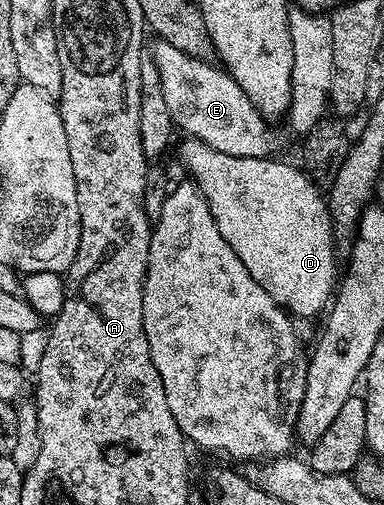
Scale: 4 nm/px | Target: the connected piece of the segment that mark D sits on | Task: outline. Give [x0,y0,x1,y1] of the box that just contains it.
[180,136,338,319]

